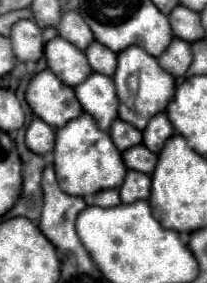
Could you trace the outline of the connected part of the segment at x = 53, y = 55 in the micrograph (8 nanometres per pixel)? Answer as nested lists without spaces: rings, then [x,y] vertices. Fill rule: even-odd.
[[[55,37],[45,45],[45,57],[49,69],[55,71],[63,83],[71,83],[71,87],[79,85],[83,79],[87,79],[87,75],[93,73],[85,53],[63,37]]]

